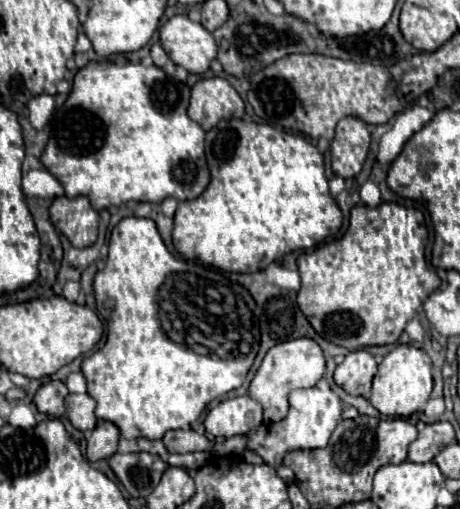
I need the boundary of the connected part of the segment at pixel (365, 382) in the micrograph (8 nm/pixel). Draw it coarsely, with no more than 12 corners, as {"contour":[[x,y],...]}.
{"contour":[[352,351],[334,381],[348,395],[368,397],[376,361]]}

